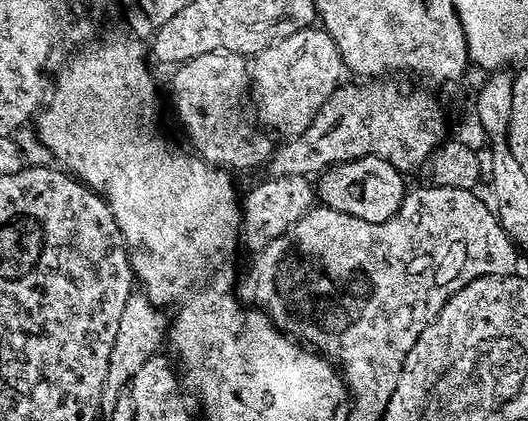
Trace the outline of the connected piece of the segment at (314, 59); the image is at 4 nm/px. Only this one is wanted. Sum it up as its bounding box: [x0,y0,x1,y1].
[250,26,343,137]

